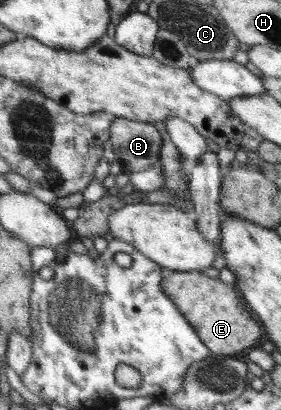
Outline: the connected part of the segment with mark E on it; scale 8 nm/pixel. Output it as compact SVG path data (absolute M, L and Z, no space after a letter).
M161 267L162 291L176 303L178 310L194 328L212 353L233 357L246 348L257 348L264 340L263 326L242 301L236 287L200 271L174 271Z

